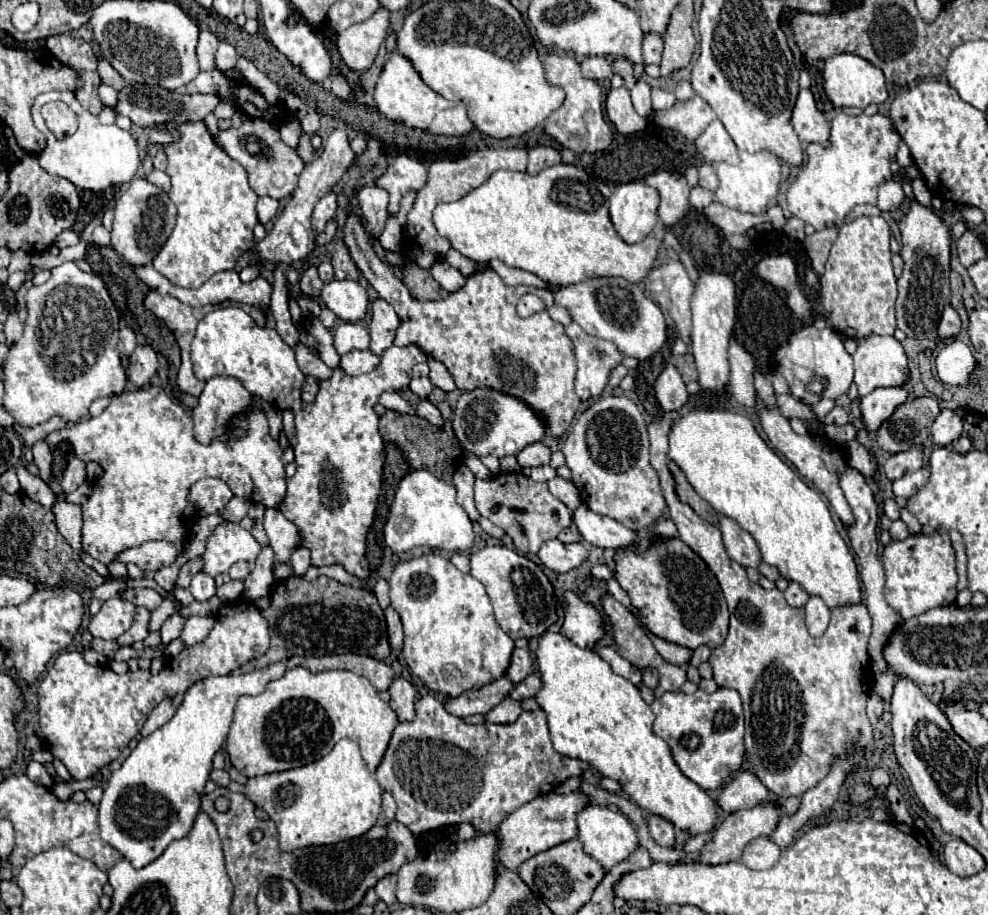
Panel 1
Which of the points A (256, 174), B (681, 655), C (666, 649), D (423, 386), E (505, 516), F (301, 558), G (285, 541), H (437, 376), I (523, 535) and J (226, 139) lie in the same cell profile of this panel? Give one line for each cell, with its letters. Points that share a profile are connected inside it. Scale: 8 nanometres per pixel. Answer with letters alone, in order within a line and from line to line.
A J
B C
D
E I
F
G
H

